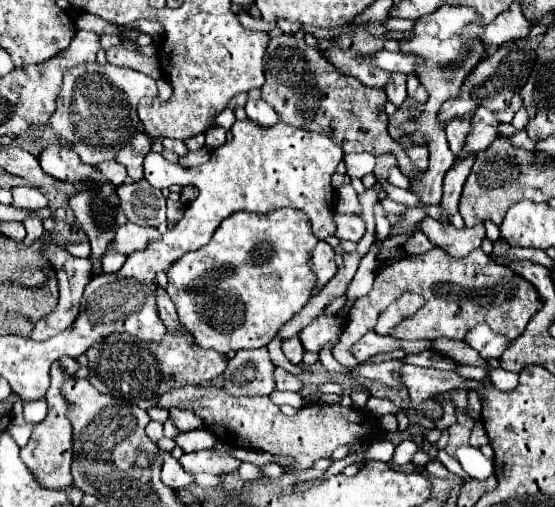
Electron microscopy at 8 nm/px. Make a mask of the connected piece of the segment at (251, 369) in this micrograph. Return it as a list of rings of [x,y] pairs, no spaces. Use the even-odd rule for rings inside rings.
[[[267,346],[257,348],[257,350],[239,350],[235,354],[233,360],[229,360],[227,370],[225,370],[225,390],[229,390],[229,394],[271,394],[275,390],[275,380],[273,380],[273,370],[275,364],[269,358]]]

